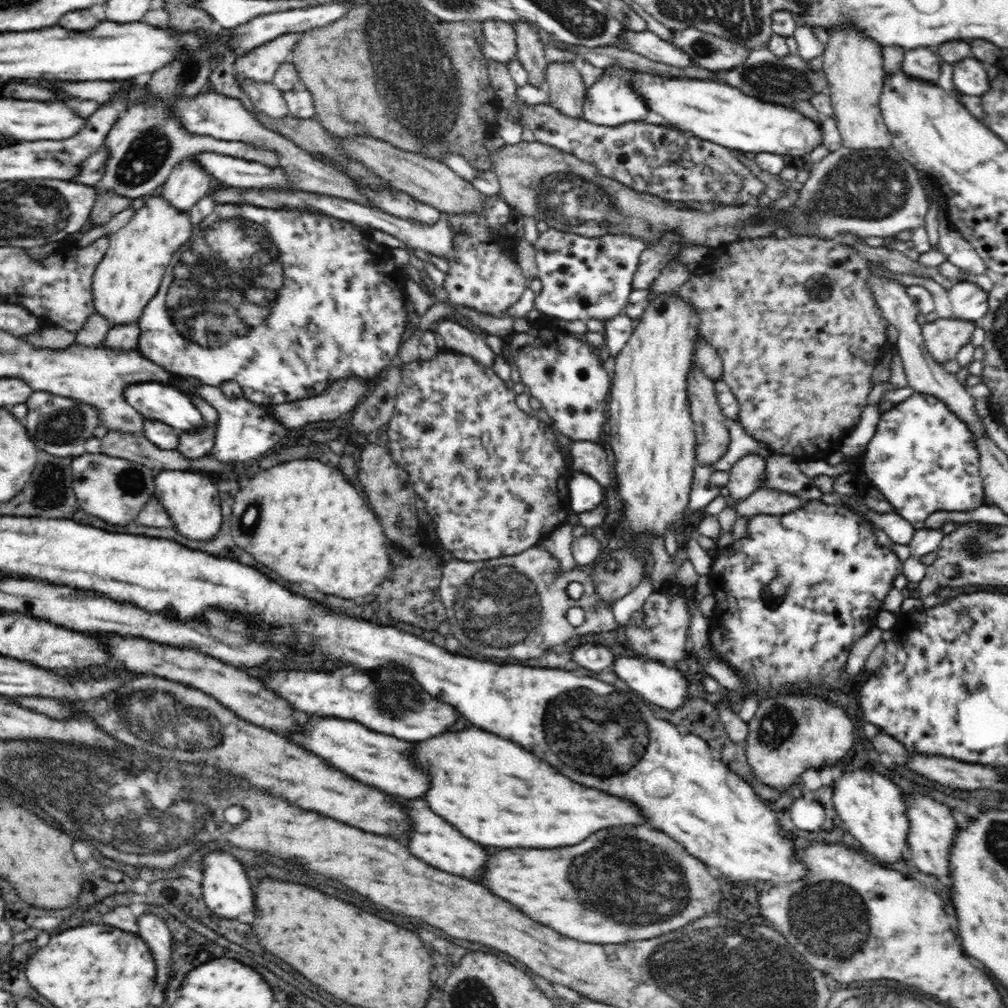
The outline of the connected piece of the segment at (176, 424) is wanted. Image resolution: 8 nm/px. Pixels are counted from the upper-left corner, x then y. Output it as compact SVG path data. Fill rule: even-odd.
M136 383L126 388L124 396L138 416L160 420L179 432L199 431L207 424L189 395L168 384Z

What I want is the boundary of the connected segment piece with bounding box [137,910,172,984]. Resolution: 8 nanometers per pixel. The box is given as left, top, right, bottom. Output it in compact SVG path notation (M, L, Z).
M137 911L138 936L142 936L152 950L152 957L156 960L156 982L164 984L168 980L170 970L170 956L172 956L172 933L166 926L164 919L154 913Z

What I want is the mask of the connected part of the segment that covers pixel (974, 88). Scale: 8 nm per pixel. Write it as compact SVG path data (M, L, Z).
M966 58L958 64L954 64L953 82L955 88L963 94L970 96L982 96L990 90L987 69L982 68L982 62L974 58Z

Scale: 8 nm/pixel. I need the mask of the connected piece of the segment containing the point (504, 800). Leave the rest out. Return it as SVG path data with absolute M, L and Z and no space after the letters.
M460 730L460 732L448 732L444 736L424 740L416 744L416 764L426 768L432 774L432 786L430 792L426 792L426 800L430 808L442 816L446 822L450 822L454 828L458 828L466 838L480 842L484 846L496 846L496 848L560 848L570 846L586 840L590 834L604 830L604 828L616 828L616 826L642 826L646 818L634 808L634 804L604 794L594 788L586 788L582 784L576 784L556 772L552 766L542 762L540 758L532 756L522 746L502 740L500 736L494 736L484 730Z

